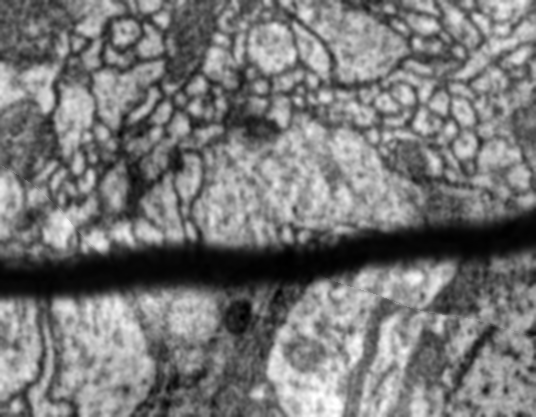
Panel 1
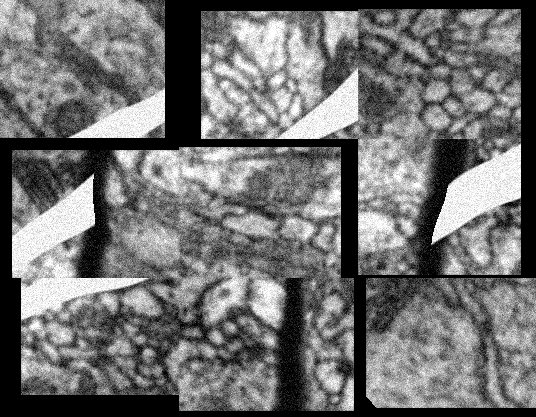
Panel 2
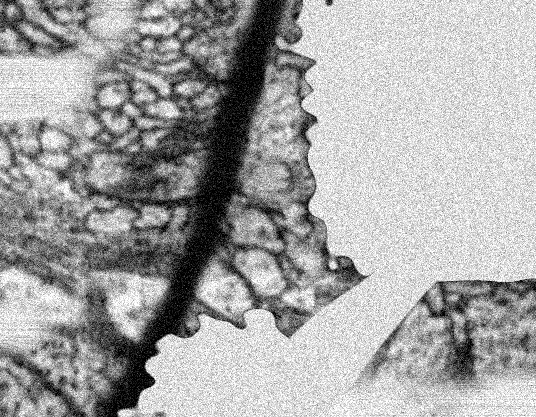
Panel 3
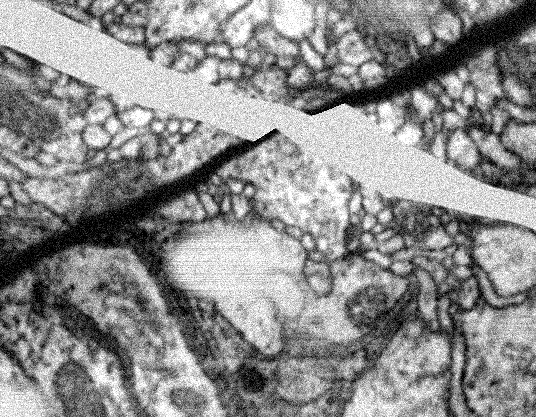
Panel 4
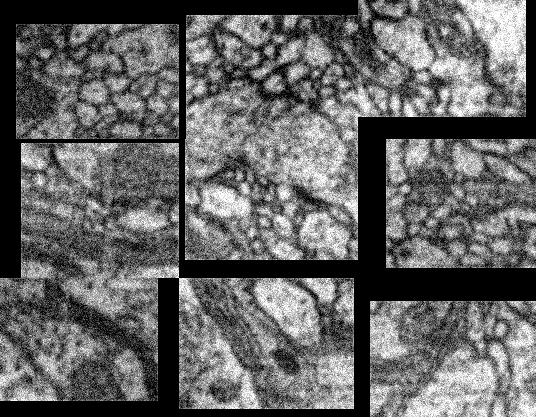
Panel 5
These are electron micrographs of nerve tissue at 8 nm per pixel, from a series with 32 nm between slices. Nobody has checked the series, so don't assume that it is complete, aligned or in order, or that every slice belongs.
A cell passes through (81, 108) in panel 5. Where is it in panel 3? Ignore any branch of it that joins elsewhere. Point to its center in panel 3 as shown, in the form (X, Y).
(117, 124)

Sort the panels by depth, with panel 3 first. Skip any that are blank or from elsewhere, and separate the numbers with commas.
3, 1, 2, 4, 5

